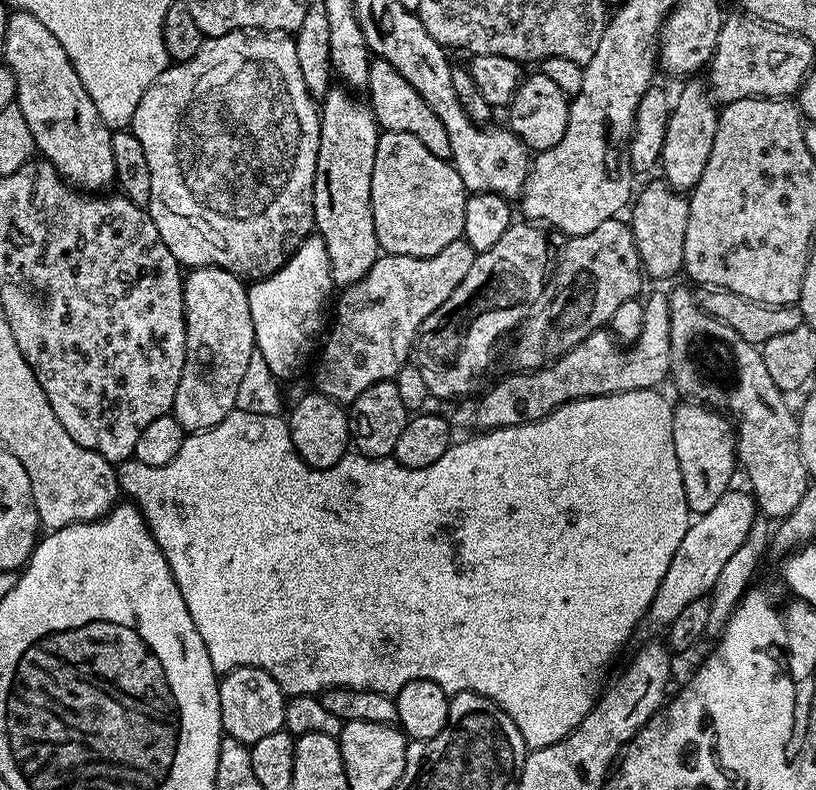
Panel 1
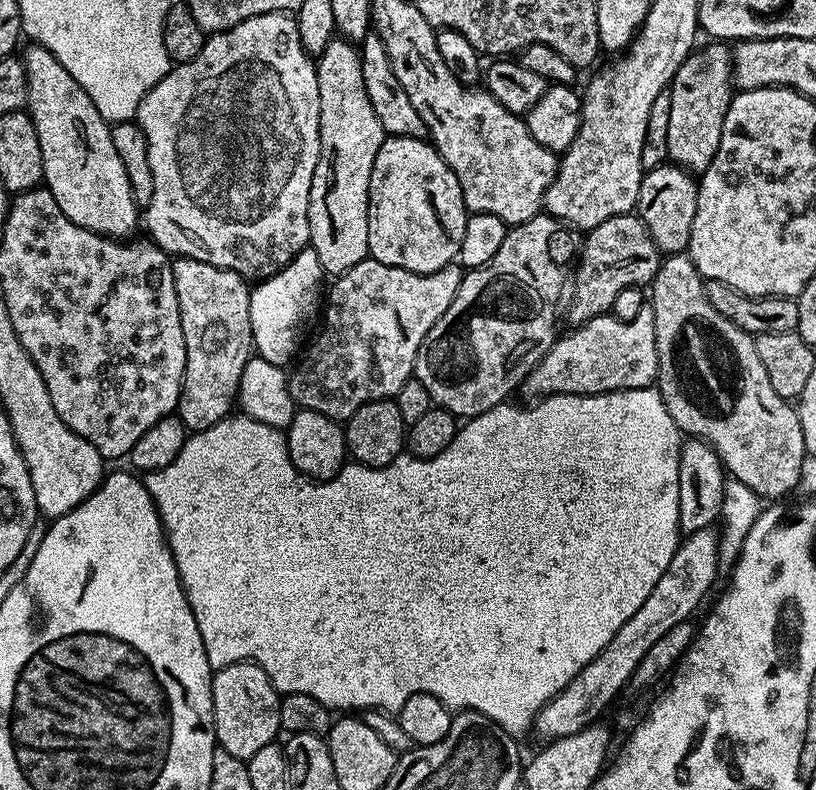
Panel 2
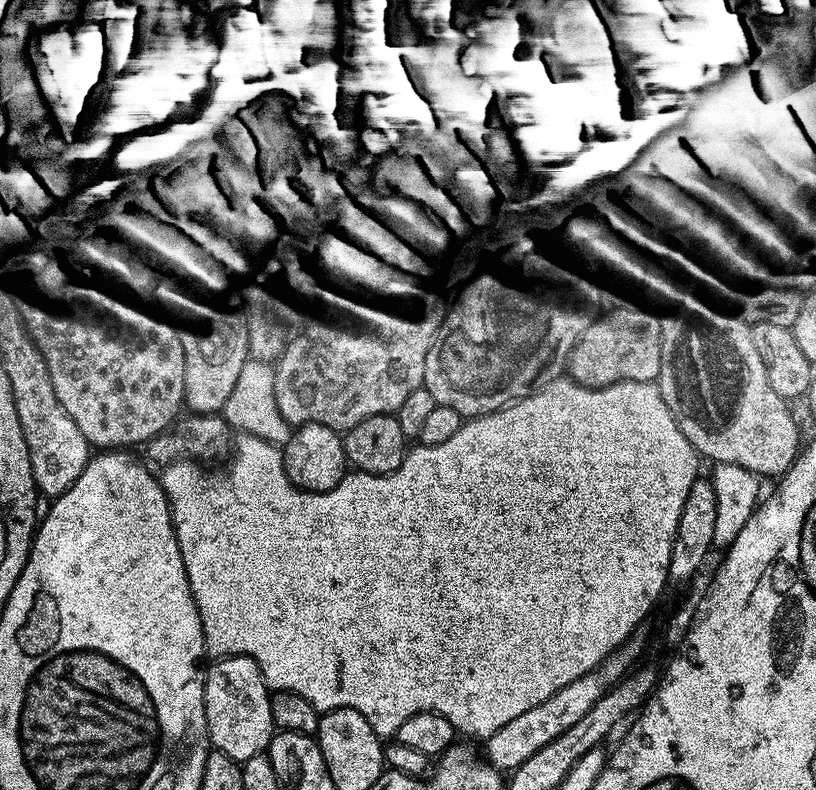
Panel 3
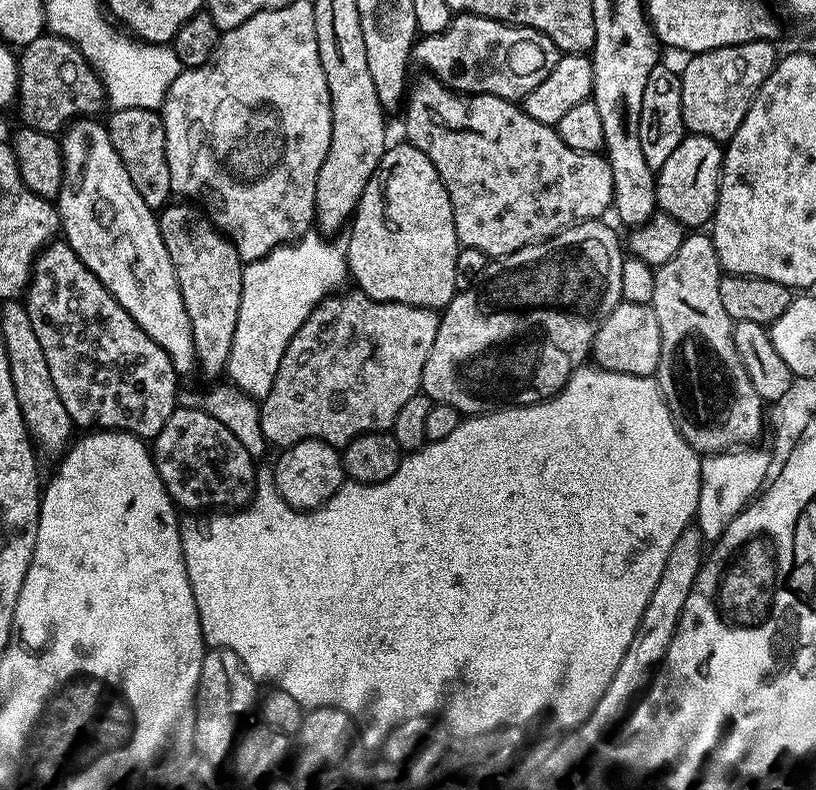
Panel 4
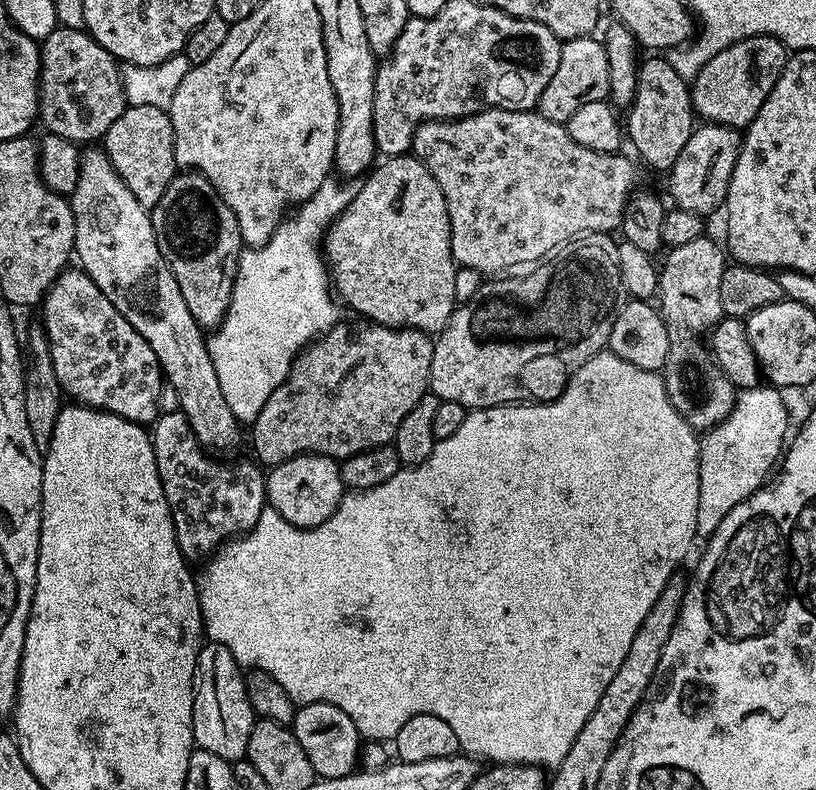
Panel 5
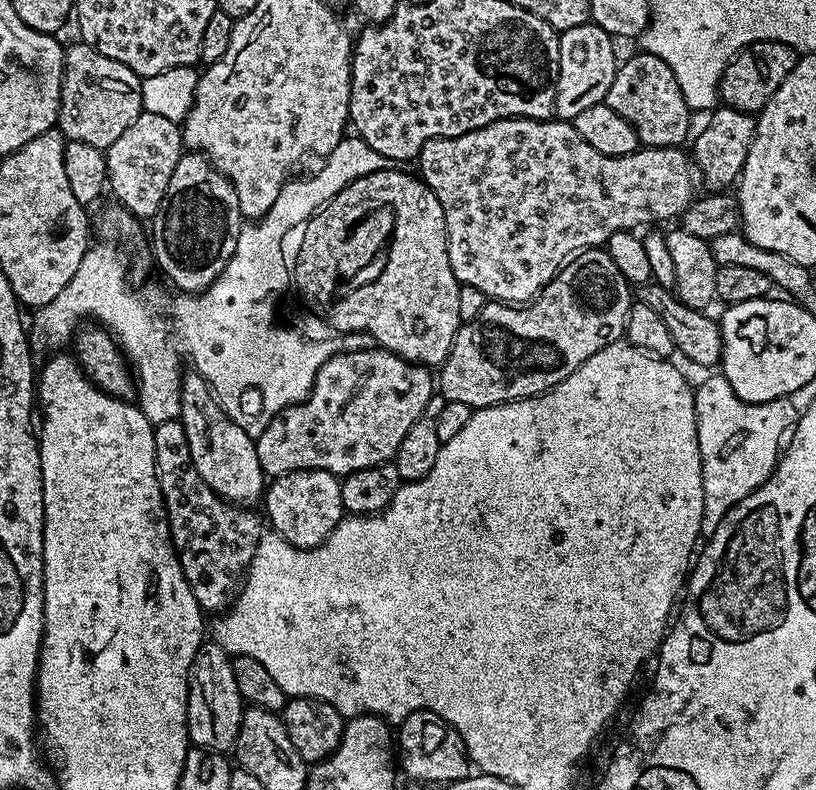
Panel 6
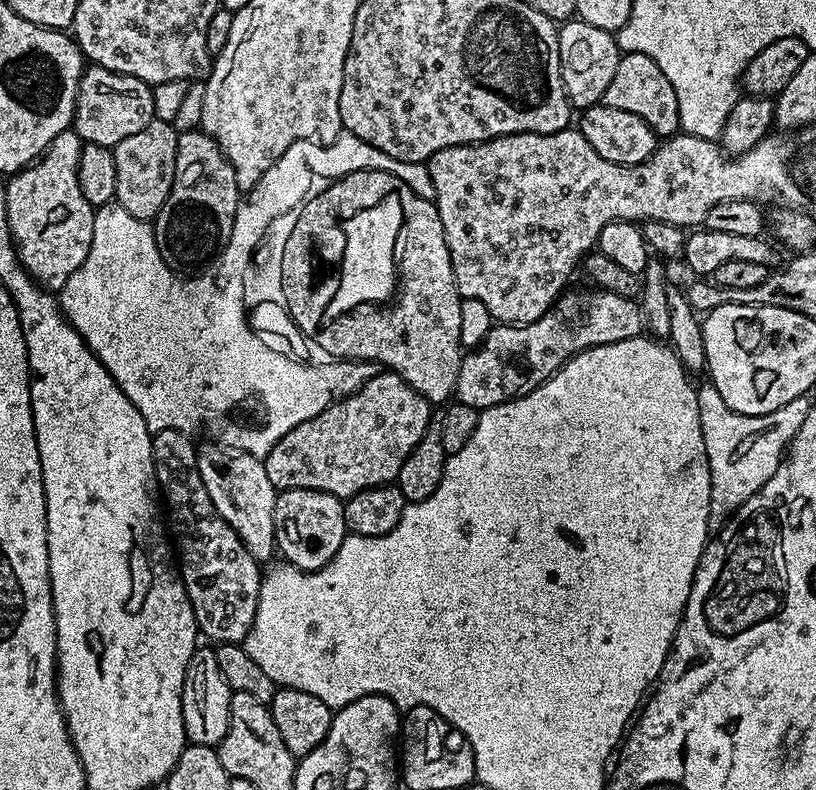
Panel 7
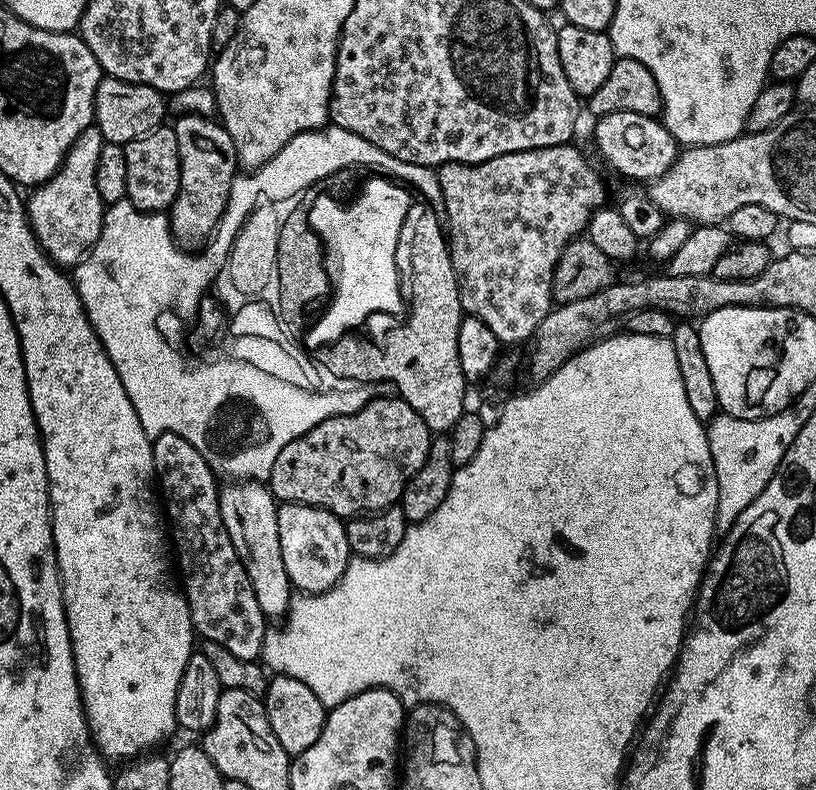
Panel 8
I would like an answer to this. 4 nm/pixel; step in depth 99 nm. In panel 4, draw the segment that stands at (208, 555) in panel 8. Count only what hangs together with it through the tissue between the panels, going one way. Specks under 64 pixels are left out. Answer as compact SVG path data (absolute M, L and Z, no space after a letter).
M177 406L166 418L166 426L158 430L158 434L151 441L150 451L152 461L170 494L177 509L189 508L189 513L200 514L203 508L208 510L235 510L243 508L252 501L256 493L256 473L258 464L252 461L251 447L239 441L218 419L212 417L203 407L184 408Z

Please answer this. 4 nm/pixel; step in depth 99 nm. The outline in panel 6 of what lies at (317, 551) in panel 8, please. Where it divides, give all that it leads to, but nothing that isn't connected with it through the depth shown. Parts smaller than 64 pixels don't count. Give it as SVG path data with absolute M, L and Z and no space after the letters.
M294 470L275 477L267 485L263 504L272 523L271 531L286 538L295 548L317 548L346 515L340 480L326 470Z

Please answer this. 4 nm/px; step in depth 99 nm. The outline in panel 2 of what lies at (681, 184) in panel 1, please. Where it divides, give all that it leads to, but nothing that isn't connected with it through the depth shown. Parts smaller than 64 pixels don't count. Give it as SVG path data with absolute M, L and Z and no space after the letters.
M708 42L705 48L697 47L686 58L686 62L678 66L678 74L674 74L667 91L670 94L670 126L666 130L668 160L686 172L703 174L710 162L714 162L714 154L718 154L718 142L722 142L722 122L726 122L726 110L734 95L729 45L724 42Z

